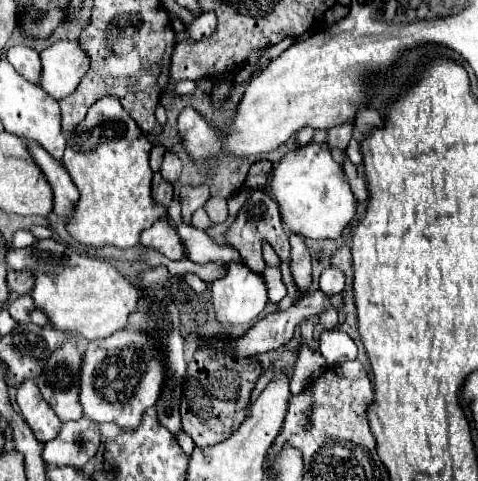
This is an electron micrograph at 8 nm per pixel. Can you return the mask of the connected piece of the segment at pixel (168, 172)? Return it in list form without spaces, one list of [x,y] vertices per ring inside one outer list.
[[[166,151],[160,171],[162,171],[164,179],[168,179],[168,181],[172,181],[172,183],[174,183],[174,181],[178,181],[178,177],[180,177],[180,171],[182,171],[180,157],[178,157],[174,151]]]

